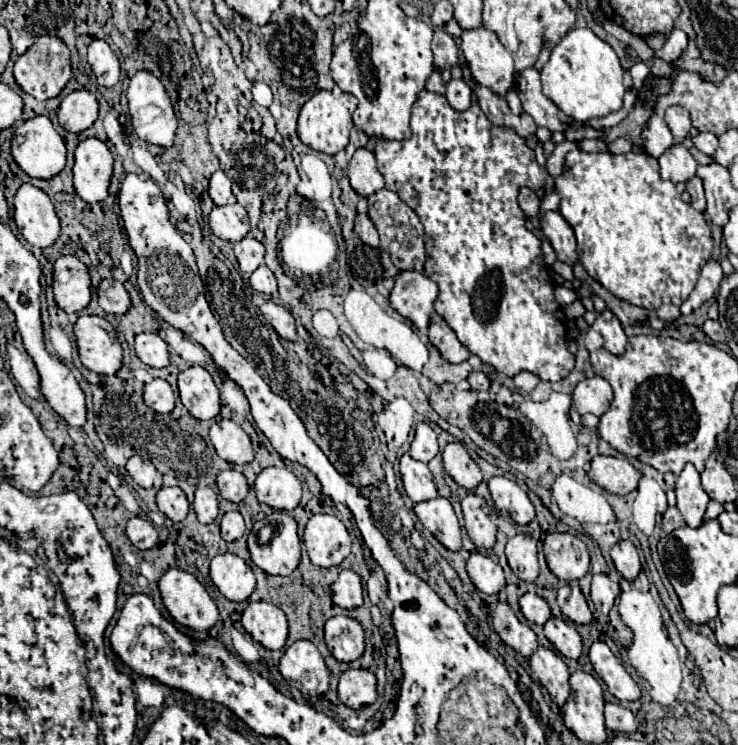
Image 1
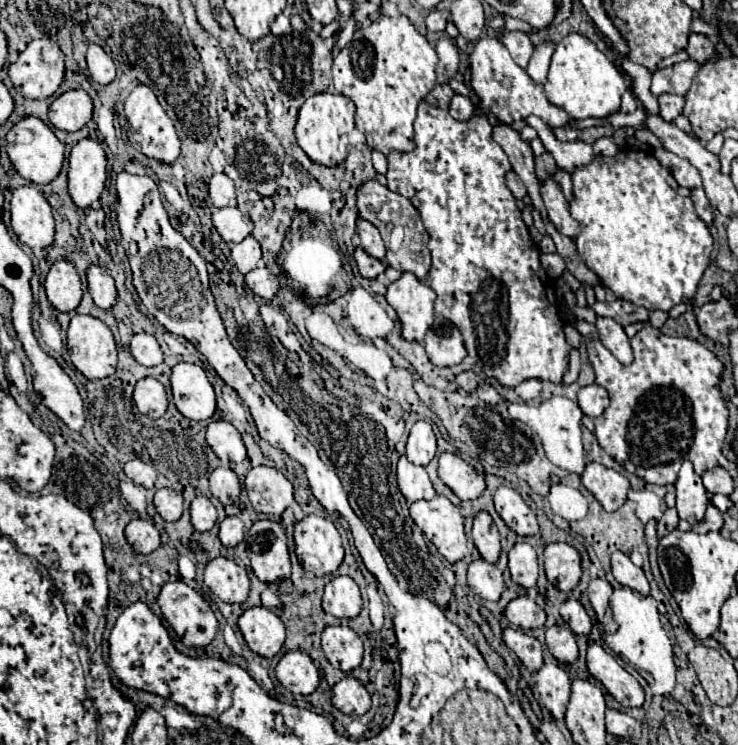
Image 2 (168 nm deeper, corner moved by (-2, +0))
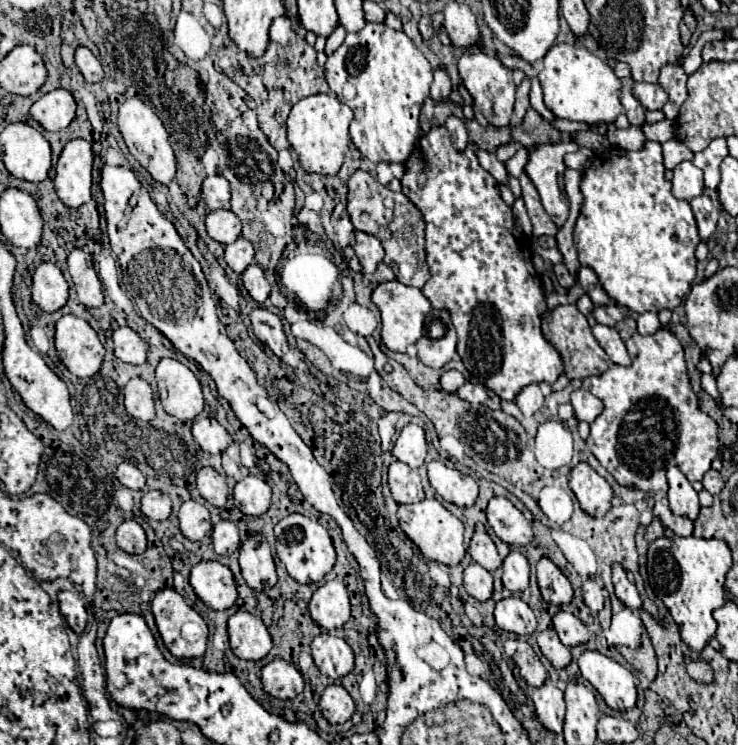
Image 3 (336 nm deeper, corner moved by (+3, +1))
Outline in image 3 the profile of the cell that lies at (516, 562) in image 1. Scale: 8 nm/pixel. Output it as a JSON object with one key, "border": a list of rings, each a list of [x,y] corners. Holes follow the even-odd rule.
{"border":[[[510,550],[510,554],[504,558],[502,568],[504,568],[504,574],[502,574],[504,588],[508,588],[510,592],[522,592],[528,588],[530,564],[522,552]]]}

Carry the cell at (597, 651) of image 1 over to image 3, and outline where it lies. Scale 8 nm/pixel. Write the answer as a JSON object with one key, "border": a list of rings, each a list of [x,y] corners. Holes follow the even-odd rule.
{"border":[[[586,650],[578,658],[582,676],[600,692],[604,702],[618,712],[634,708],[636,704],[636,684],[630,670],[626,670],[616,660],[596,652]]]}

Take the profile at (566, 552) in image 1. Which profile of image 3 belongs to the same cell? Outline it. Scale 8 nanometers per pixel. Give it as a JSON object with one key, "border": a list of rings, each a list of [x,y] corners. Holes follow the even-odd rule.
{"border":[[[540,558],[538,566],[536,566],[536,574],[538,574],[538,586],[542,592],[542,598],[546,602],[564,606],[572,600],[572,584],[570,580],[562,574],[562,570],[550,560],[550,558]]]}

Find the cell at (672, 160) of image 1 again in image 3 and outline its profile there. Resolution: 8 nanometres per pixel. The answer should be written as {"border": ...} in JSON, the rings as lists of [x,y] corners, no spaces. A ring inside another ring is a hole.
{"border":[[[680,162],[674,168],[672,178],[672,192],[680,200],[692,200],[694,196],[700,196],[704,190],[702,170],[696,168],[692,162]]]}

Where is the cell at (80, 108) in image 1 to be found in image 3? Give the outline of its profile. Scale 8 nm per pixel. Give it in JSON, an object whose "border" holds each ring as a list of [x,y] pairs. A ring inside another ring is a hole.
{"border":[[[52,90],[32,104],[30,114],[44,130],[60,132],[74,120],[76,102],[68,90]]]}

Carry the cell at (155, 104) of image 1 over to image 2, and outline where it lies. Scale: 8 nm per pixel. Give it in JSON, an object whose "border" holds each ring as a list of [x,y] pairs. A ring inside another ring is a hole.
{"border":[[[137,85],[125,101],[125,119],[129,123],[129,141],[133,147],[139,147],[143,155],[161,161],[165,165],[173,165],[179,157],[179,139],[173,127],[173,121],[167,117],[163,107],[157,103],[157,97],[147,85]]]}

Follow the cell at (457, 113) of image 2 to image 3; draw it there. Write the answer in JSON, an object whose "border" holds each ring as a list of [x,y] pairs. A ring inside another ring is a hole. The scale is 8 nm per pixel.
{"border":[[[448,116],[446,118],[446,128],[450,132],[450,138],[452,138],[452,144],[458,148],[458,150],[464,150],[468,146],[468,130],[464,126],[464,120],[458,118],[458,116]]]}

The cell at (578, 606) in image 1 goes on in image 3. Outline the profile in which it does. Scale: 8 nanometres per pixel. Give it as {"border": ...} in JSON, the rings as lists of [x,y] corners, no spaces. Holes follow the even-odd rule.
{"border":[[[560,610],[560,612],[552,618],[552,624],[554,624],[554,630],[558,632],[562,644],[566,644],[566,646],[584,644],[584,642],[588,642],[588,638],[590,638],[588,628],[586,628],[586,626],[582,624],[582,620],[576,618],[572,612]]]}

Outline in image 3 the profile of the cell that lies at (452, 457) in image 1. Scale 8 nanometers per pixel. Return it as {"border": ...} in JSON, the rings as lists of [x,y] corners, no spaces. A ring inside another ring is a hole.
{"border":[[[438,460],[428,462],[428,480],[446,502],[452,502],[460,508],[472,506],[478,498],[478,484],[472,476],[466,476]]]}

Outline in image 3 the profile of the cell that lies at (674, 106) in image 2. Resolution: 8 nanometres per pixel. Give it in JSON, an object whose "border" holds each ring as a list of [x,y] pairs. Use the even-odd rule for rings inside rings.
{"border":[[[638,82],[634,86],[634,94],[642,102],[642,106],[646,106],[648,110],[662,110],[664,104],[668,102],[668,94],[662,90],[660,84]]]}

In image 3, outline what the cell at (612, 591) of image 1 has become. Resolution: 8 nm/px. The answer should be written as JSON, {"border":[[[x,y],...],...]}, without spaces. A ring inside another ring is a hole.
{"border":[[[586,580],[586,582],[582,584],[582,596],[584,596],[586,606],[588,606],[592,612],[600,612],[600,610],[604,608],[602,588],[600,588],[594,580]]]}

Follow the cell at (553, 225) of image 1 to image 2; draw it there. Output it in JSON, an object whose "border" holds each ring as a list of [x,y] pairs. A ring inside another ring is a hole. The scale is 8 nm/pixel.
{"border":[[[545,179],[541,183],[541,197],[545,201],[549,219],[553,221],[553,225],[567,237],[575,239],[579,233],[577,221],[571,217],[569,213],[569,203],[561,191],[561,187],[555,183],[555,179]]]}

